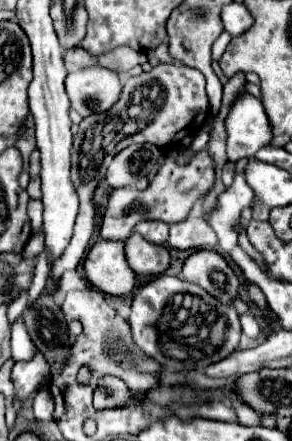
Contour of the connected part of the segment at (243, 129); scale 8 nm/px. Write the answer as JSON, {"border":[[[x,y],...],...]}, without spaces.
{"border":[[[240,92],[240,96],[236,96],[226,116],[226,132],[228,132],[226,140],[228,162],[230,162],[230,142],[270,142],[272,132],[260,100],[248,92]]]}

